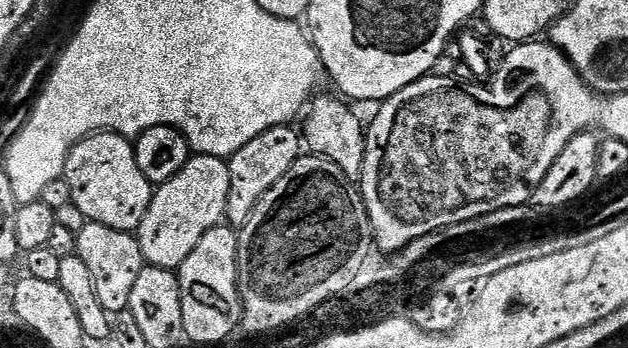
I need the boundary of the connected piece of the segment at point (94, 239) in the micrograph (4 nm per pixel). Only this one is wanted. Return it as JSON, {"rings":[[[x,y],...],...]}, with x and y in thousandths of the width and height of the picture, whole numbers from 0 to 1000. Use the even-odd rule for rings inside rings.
{"rings":[[[139,632],[134,655],[127,655],[123,672],[123,736],[143,773],[159,874],[166,874],[177,908],[199,905],[207,888],[210,828],[215,825],[229,761],[218,681],[205,661],[172,655],[172,644]]]}

